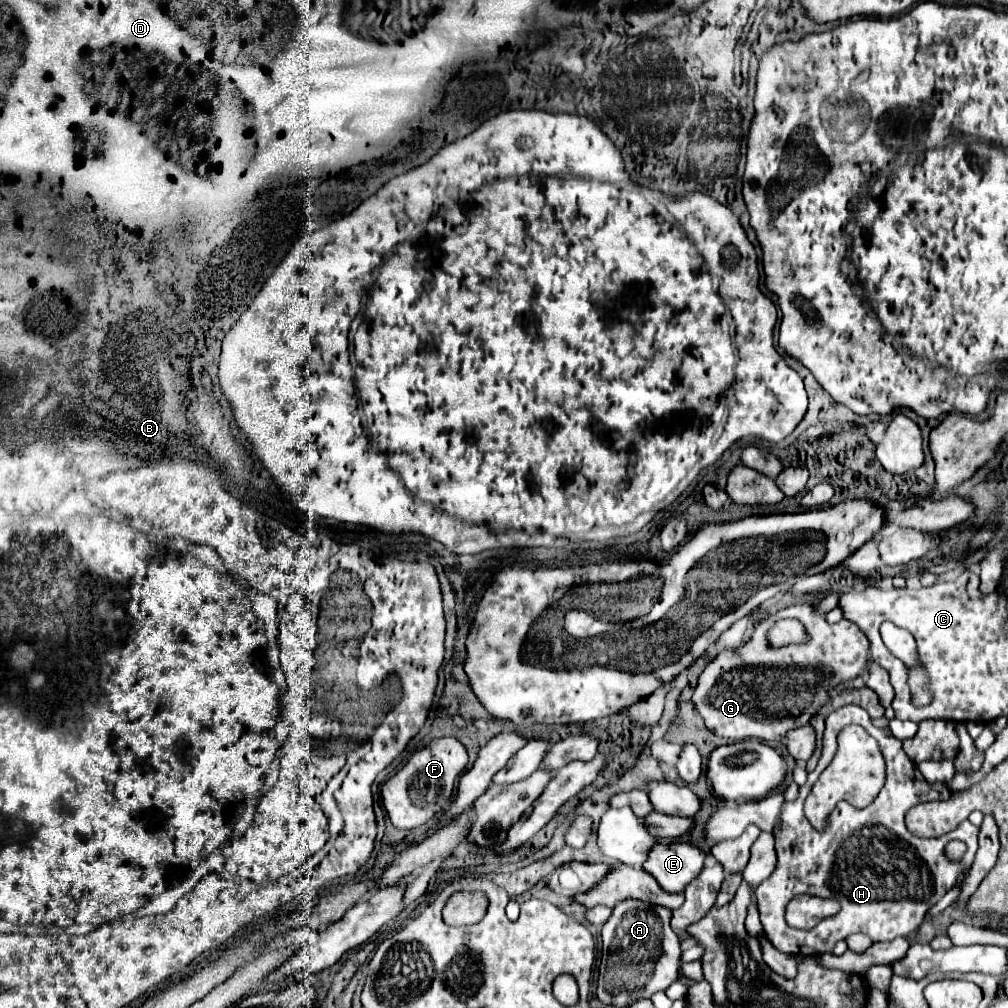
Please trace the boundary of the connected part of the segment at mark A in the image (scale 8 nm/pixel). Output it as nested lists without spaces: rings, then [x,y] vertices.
[[[625,899],[615,905],[609,921],[601,931],[603,953],[597,979],[599,1001],[625,1007],[637,999],[649,999],[653,993],[665,991],[673,981],[679,979],[681,945],[669,921],[671,911],[659,905],[649,905],[637,899]]]

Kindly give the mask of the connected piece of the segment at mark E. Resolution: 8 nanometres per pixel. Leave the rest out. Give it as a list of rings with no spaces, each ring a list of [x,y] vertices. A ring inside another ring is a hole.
[[[659,841],[651,849],[647,863],[643,863],[643,869],[647,869],[665,891],[683,893],[701,873],[703,861],[705,853],[693,843]]]

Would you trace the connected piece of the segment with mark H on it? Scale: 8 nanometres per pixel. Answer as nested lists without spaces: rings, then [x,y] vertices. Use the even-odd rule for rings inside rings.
[[[849,705],[849,707],[841,707],[837,711],[833,711],[827,717],[827,729],[825,729],[825,739],[823,739],[823,755],[815,767],[813,773],[809,773],[807,783],[801,787],[801,793],[797,797],[797,801],[793,803],[785,803],[783,811],[781,811],[781,825],[777,827],[779,831],[775,833],[775,851],[777,851],[777,867],[775,871],[755,889],[755,899],[757,899],[757,907],[759,907],[759,915],[761,915],[761,923],[765,929],[765,937],[773,943],[775,949],[787,953],[787,955],[799,955],[799,957],[809,957],[809,955],[821,955],[825,951],[829,951],[839,939],[847,939],[847,935],[853,933],[865,933],[871,935],[871,939],[895,939],[895,937],[907,937],[913,931],[917,931],[927,915],[927,911],[957,883],[957,877],[969,869],[973,865],[975,853],[977,853],[977,835],[979,835],[979,827],[971,825],[969,821],[963,821],[959,825],[959,829],[945,833],[941,837],[935,839],[923,839],[923,837],[915,837],[907,831],[905,827],[905,813],[907,809],[911,809],[913,805],[917,805],[922,801],[947,800],[951,796],[951,791],[945,783],[933,783],[929,785],[917,771],[915,763],[911,759],[907,759],[907,755],[903,755],[903,747],[901,741],[895,737],[885,735],[881,729],[877,729],[871,723],[871,717],[867,715],[867,711],[863,711],[861,707]],[[847,723],[857,723],[861,725],[867,733],[871,733],[871,737],[879,743],[879,749],[883,753],[885,759],[885,785],[883,791],[877,795],[877,799],[867,807],[867,809],[853,809],[849,805],[839,805],[835,809],[835,813],[831,815],[831,825],[827,827],[827,831],[817,831],[811,823],[807,823],[807,817],[803,813],[803,803],[811,791],[811,787],[815,785],[815,781],[819,779],[819,775],[823,773],[823,769],[831,763],[831,759],[835,757],[837,751],[837,735],[839,731],[847,725]],[[953,839],[961,839],[967,843],[967,853],[961,861],[949,861],[945,857],[943,847],[953,841]],[[799,893],[809,893],[815,897],[833,897],[835,901],[839,901],[841,911],[833,917],[823,919],[813,931],[803,931],[803,929],[793,929],[787,925],[785,921],[785,907],[787,903],[799,895]]]

